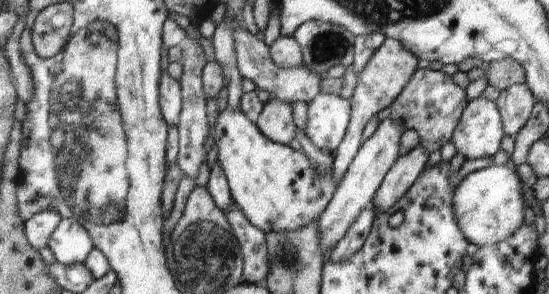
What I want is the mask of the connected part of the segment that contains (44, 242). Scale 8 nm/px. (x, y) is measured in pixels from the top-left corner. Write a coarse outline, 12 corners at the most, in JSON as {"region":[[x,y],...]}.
{"region":[[40,212],[27,222],[29,242],[49,248],[65,219],[60,212]]}

